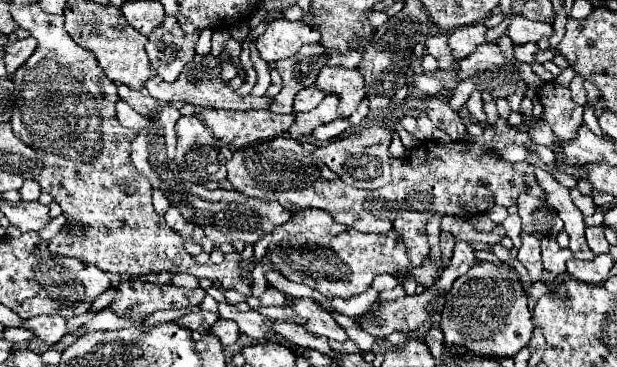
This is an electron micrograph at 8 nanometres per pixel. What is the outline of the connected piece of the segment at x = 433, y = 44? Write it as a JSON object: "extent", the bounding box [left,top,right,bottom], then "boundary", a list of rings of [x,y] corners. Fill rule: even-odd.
{"extent":[425,34,455,70],"boundary":[[[437,34],[437,36],[427,38],[425,50],[439,62],[441,70],[449,70],[455,64],[455,58],[451,56],[451,50],[447,46],[447,34]]]}

